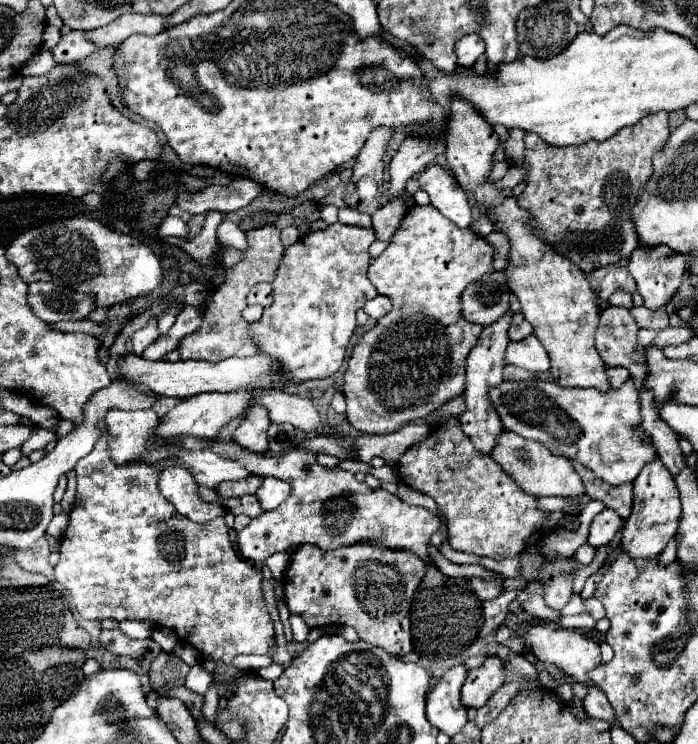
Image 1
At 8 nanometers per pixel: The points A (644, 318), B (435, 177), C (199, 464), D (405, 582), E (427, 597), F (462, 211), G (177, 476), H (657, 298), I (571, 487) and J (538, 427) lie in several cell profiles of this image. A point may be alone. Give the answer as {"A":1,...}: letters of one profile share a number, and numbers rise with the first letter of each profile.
{"A":1,"B":2,"C":3,"D":4,"E":5,"F":2,"G":6,"H":7,"I":8,"J":9}

